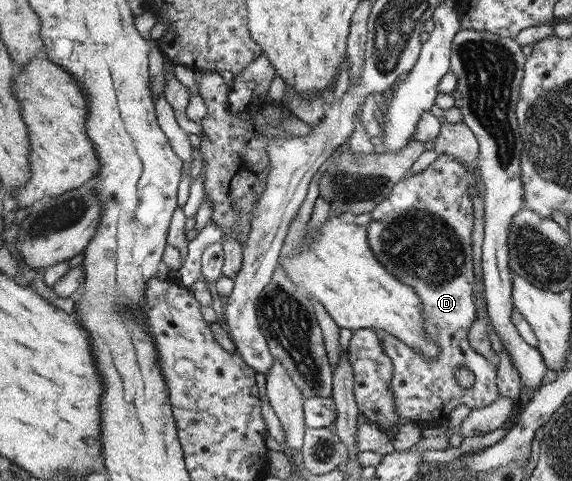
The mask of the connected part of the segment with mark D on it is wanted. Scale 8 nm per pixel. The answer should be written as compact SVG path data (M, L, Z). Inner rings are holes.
M450 154L440 155L432 164L430 164L423 171L412 174L407 178L402 178L396 186L393 187L392 193L385 199L380 205L376 206L372 211L372 221L366 226L368 228L369 246L377 256L385 268L391 272L392 275L398 276L404 283L407 283L410 287L413 287L415 294L420 296L423 307L425 308L425 330L426 335L430 339L436 340L436 343L440 345L441 354L438 358L430 358L422 356L422 353L418 353L417 349L410 348L410 345L403 343L398 337L392 336L388 331L385 331L384 337L381 341L382 348L385 349L386 355L393 361L393 382L390 383L390 387L393 389L394 403L397 405L397 415L401 417L402 422L419 422L428 421L429 423L437 423L437 425L447 425L450 421L450 413L461 405L466 405L470 409L483 409L490 406L492 403L498 400L498 384L497 384L497 367L490 363L489 359L486 359L480 353L472 347L469 341L469 327L476 321L478 311L474 299L472 299L472 291L474 291L474 267L472 267L472 241L470 241L470 235L472 235L472 227L474 227L474 205L472 205L472 199L468 193L468 189L474 191L476 187L477 177L481 178L481 171L478 169L478 163L476 161L476 168L473 169L473 173L463 164L458 158L451 156ZM466 366L472 374L475 376L474 386L470 389L462 389L456 381L456 368Z

